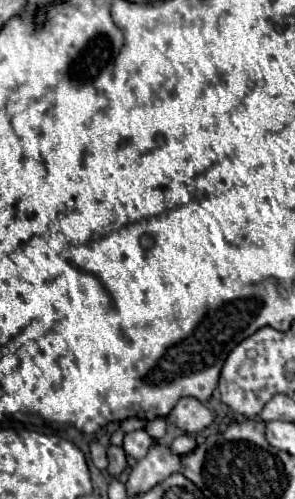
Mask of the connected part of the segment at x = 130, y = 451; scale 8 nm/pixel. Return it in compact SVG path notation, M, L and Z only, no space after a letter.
M145 430L129 432L123 438L123 450L125 450L125 454L133 456L135 460L143 458L147 454L147 450L149 450L151 444L153 444L153 440L151 440L151 436Z

